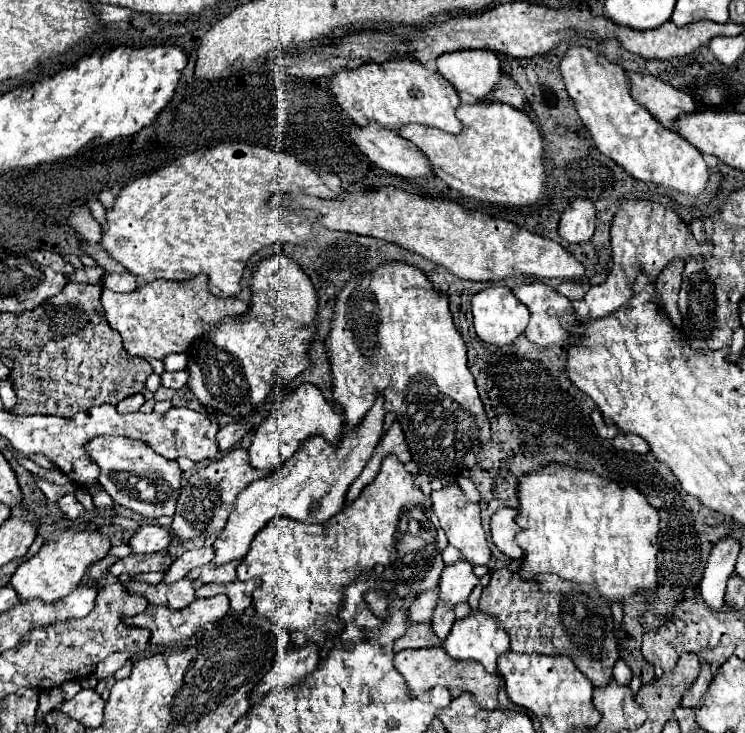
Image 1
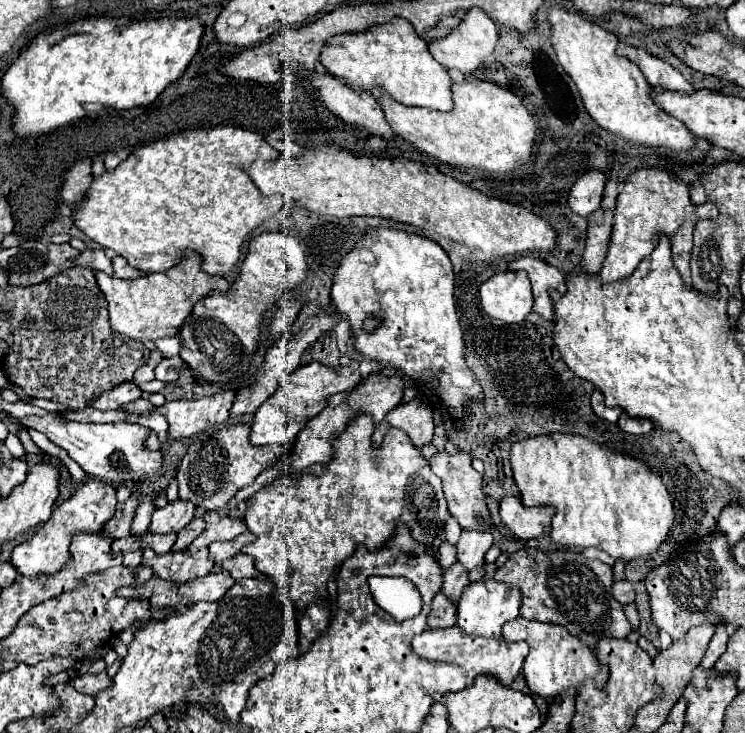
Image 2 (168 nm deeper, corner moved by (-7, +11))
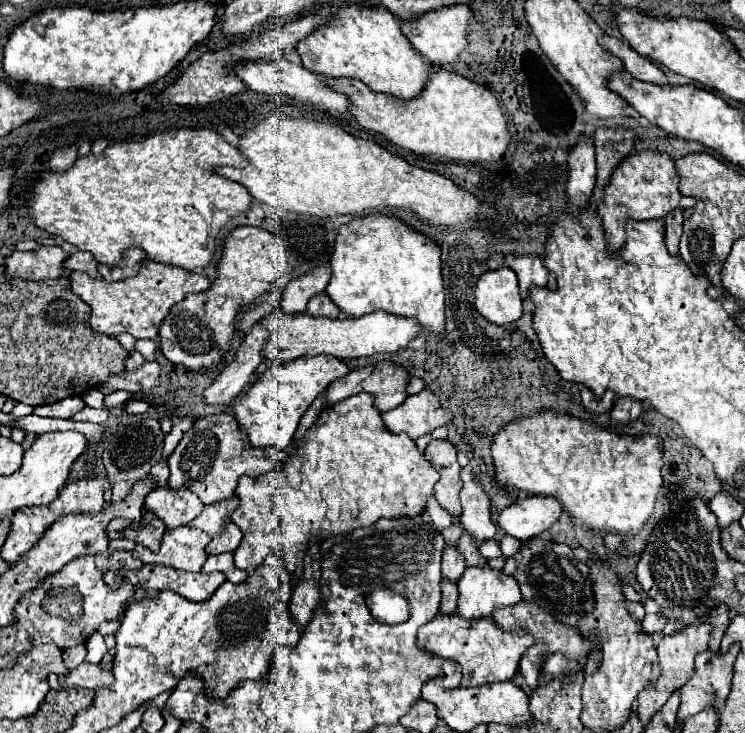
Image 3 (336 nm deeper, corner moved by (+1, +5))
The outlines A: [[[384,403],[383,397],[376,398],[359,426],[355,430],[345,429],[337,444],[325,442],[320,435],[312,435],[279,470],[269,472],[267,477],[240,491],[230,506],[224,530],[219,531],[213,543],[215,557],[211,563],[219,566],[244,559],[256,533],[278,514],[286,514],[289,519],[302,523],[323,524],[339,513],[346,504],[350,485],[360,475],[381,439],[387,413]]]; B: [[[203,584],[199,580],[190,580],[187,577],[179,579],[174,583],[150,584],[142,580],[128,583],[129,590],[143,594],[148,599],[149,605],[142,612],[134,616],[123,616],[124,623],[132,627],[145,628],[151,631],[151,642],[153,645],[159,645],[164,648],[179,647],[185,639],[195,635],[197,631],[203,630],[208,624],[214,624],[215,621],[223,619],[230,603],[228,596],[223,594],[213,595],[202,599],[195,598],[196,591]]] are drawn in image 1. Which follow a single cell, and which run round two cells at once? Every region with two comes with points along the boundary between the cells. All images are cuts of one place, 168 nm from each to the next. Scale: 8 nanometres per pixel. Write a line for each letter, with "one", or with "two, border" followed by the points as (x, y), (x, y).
A: one
B: two, border (195, 598), (182, 609), (173, 609), (167, 605), (149, 604)

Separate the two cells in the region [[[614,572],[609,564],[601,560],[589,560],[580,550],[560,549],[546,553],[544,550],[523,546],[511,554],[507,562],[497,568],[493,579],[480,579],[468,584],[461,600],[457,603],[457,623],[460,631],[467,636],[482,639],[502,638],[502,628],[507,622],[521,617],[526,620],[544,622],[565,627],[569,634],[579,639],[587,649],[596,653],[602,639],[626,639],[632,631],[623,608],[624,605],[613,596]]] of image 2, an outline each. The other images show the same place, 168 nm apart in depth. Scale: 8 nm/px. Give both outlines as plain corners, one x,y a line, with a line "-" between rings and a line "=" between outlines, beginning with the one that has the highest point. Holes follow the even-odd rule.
523,546
522,549
508,556
503,566
497,568
493,579
520,592
519,617
563,626
593,653
596,653
598,643
602,639
626,639
632,631
631,624
623,612
624,605
613,596
613,568
599,559
589,560
580,554
580,550
557,548
554,552
546,553
541,549
=
480,579
468,584
457,605
457,623
460,631
467,636
479,636
482,639
502,638
502,628
507,622
519,617
520,592
506,587
495,579

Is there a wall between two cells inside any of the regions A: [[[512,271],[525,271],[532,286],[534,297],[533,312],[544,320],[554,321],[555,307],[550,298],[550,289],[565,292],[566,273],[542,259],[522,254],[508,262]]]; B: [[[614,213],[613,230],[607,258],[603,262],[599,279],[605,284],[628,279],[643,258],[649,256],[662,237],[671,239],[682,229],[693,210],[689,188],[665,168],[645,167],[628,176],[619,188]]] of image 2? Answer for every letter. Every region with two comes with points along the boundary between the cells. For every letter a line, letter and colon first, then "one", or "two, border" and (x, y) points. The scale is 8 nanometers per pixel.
A: one
B: one

